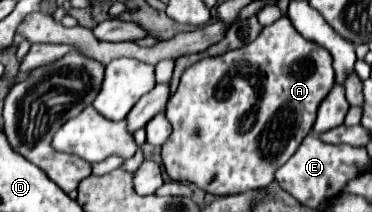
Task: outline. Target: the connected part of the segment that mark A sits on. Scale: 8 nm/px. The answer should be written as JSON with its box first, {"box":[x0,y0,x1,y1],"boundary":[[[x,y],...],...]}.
{"box":[162,16,334,196],"boundary":[[[286,16],[266,26],[248,46],[192,64],[182,74],[176,94],[166,104],[172,134],[162,146],[162,162],[168,176],[178,182],[196,184],[214,196],[240,194],[270,184],[274,172],[288,162],[304,136],[312,130],[316,110],[332,86],[334,68],[330,52],[300,36]]]}

